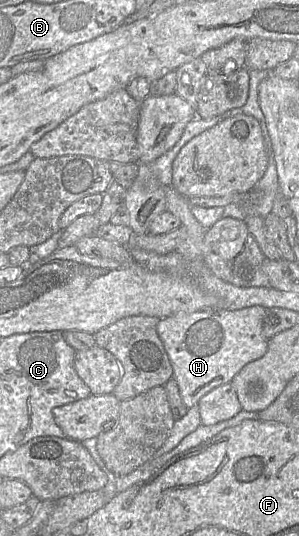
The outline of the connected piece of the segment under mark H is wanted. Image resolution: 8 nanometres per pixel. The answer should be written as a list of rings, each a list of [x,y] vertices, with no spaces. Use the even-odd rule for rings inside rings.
[[[260,305],[239,310],[209,309],[180,312],[158,321],[158,336],[171,361],[182,402],[188,409],[212,389],[230,383],[246,364],[266,353],[268,340],[262,334],[265,310]]]

